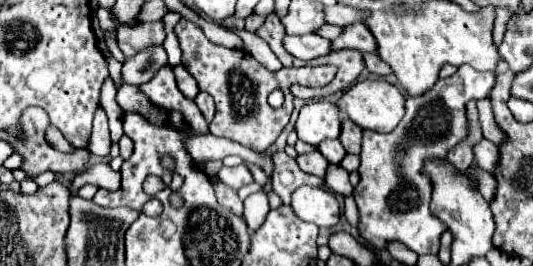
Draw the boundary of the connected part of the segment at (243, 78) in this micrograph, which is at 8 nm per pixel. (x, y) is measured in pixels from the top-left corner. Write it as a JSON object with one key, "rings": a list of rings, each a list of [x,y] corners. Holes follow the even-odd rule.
{"rings":[[[181,19],[173,31],[183,51],[185,69],[195,77],[199,89],[207,91],[215,99],[217,113],[215,119],[209,123],[209,131],[217,137],[237,141],[255,151],[265,151],[267,147],[271,147],[279,137],[279,133],[283,131],[283,127],[289,123],[289,117],[293,113],[293,95],[289,87],[293,83],[305,87],[325,87],[327,83],[333,81],[337,73],[335,65],[319,65],[319,67],[307,65],[299,69],[283,67],[281,71],[271,73],[261,63],[257,63],[249,53],[211,43],[201,31],[201,27],[189,19]],[[233,73],[235,73],[235,89],[233,89]],[[275,89],[281,89],[285,95],[285,103],[281,109],[273,109],[267,103],[269,93]]]}

